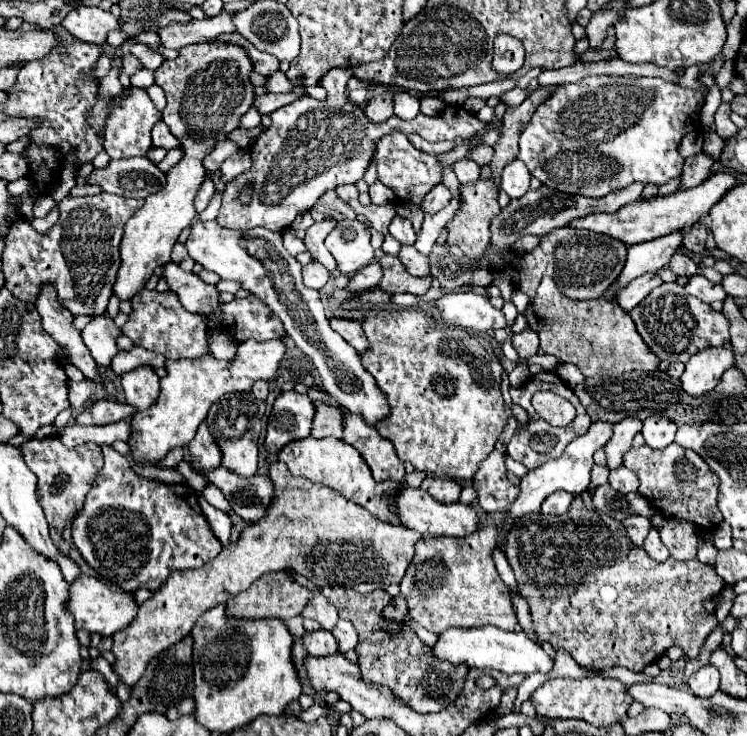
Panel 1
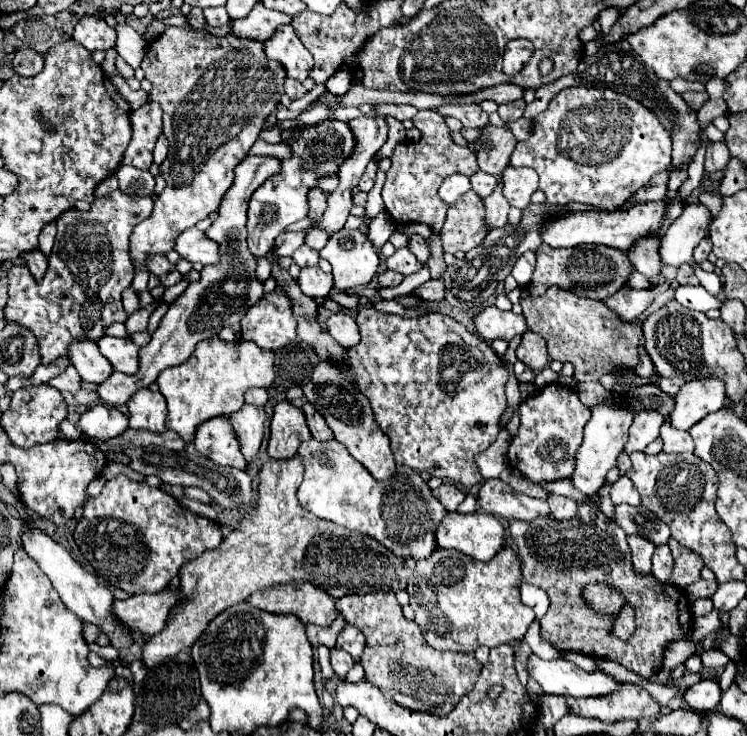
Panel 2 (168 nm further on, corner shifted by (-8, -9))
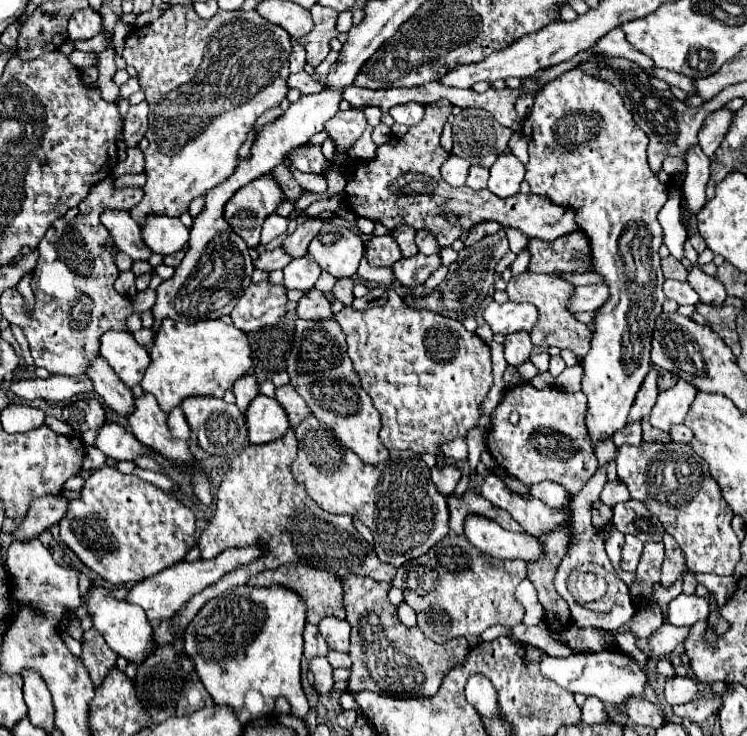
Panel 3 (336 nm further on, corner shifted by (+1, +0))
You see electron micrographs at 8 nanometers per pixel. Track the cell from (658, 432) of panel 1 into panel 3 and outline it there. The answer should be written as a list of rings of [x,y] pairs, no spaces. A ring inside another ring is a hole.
[[[674,425],[670,429],[670,439],[674,443],[690,443],[692,441],[692,431],[686,425]]]

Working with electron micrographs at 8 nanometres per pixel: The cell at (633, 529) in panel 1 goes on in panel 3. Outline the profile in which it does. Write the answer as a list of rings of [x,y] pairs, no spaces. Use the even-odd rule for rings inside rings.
[[[626,535],[626,543],[622,547],[622,563],[620,563],[620,567],[624,571],[636,571],[640,555],[642,555],[642,549],[644,549],[644,545],[636,537]]]

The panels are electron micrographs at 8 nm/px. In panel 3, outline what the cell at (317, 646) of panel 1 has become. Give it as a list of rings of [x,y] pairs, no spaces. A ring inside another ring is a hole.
[[[330,651],[326,657],[328,657],[328,661],[330,661],[332,667],[350,667],[350,657],[346,653]]]

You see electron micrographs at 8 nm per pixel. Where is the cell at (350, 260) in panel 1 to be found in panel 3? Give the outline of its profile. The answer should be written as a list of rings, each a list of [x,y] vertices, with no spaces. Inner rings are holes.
[[[326,223],[310,241],[308,253],[324,271],[336,279],[344,279],[356,275],[364,253],[364,243],[354,231],[342,225]]]

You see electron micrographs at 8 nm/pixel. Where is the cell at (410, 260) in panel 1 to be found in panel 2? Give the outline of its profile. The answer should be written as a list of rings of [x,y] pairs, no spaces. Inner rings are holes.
[[[399,248],[399,250],[395,250],[395,254],[385,260],[385,264],[387,264],[389,270],[397,270],[397,272],[401,272],[401,274],[405,274],[405,276],[417,272],[417,270],[423,266],[421,262],[417,262],[415,254],[413,254],[409,248]]]

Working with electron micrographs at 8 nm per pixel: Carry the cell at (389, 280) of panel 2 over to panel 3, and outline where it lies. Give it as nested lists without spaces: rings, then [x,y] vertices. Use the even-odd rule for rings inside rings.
[[[414,255],[408,259],[400,259],[392,265],[392,273],[394,277],[406,285],[406,287],[416,287],[420,283],[424,283],[432,271],[436,271],[440,267],[440,257],[438,255]]]

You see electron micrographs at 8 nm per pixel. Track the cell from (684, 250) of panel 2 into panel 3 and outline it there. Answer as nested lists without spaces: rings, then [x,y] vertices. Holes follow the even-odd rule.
[[[698,145],[686,157],[686,171],[688,173],[682,183],[684,205],[688,205],[688,213],[696,217],[706,203],[706,183],[710,179],[710,159]]]

